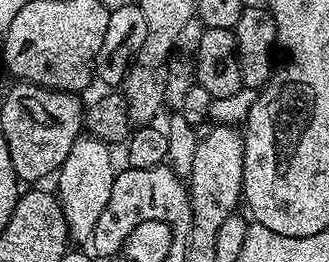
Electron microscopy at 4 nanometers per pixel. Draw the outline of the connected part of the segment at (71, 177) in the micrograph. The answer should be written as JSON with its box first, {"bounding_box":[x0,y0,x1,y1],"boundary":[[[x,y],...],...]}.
{"bounding_box":[55,136,115,243],"boundary":[[[82,136],[71,148],[67,160],[55,175],[57,187],[55,193],[61,204],[61,211],[67,220],[70,239],[74,243],[88,243],[95,232],[95,224],[99,224],[99,216],[103,216],[103,208],[107,208],[107,200],[111,200],[111,188],[115,177],[113,158],[109,155],[110,147],[92,136]]]}

